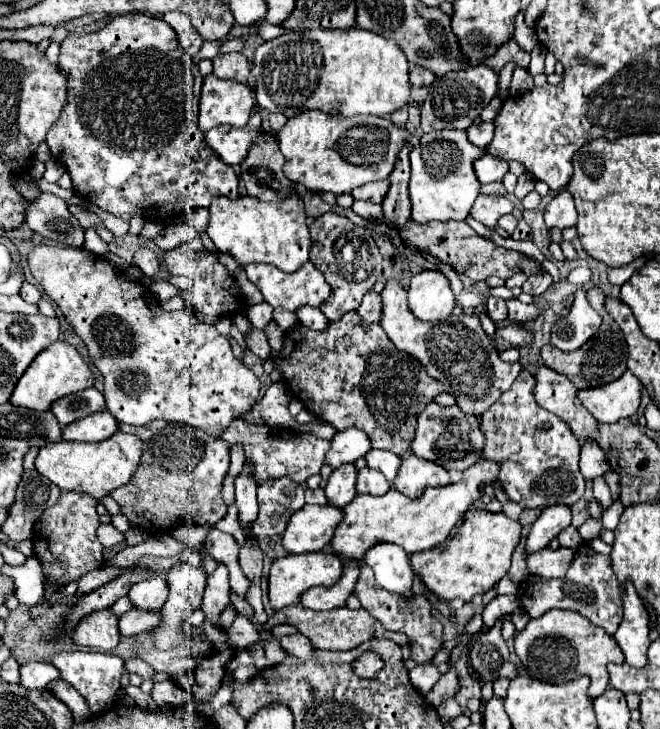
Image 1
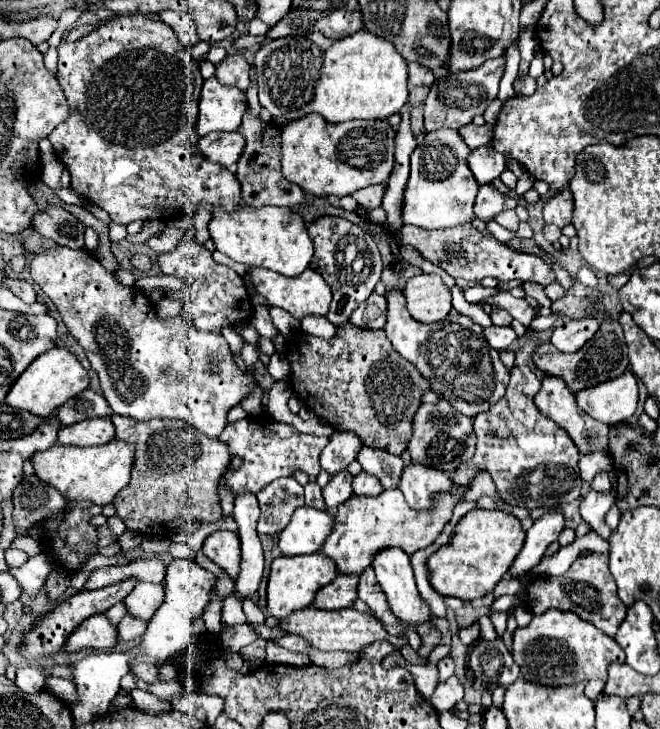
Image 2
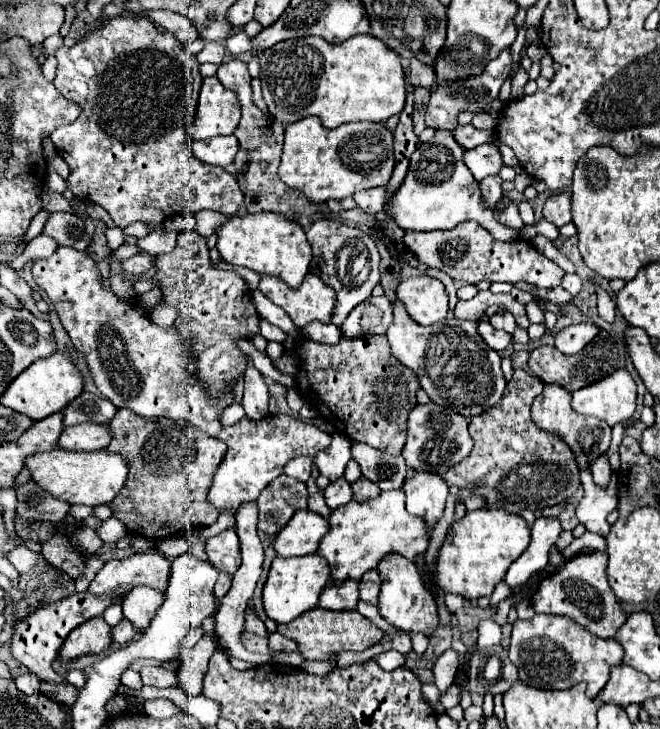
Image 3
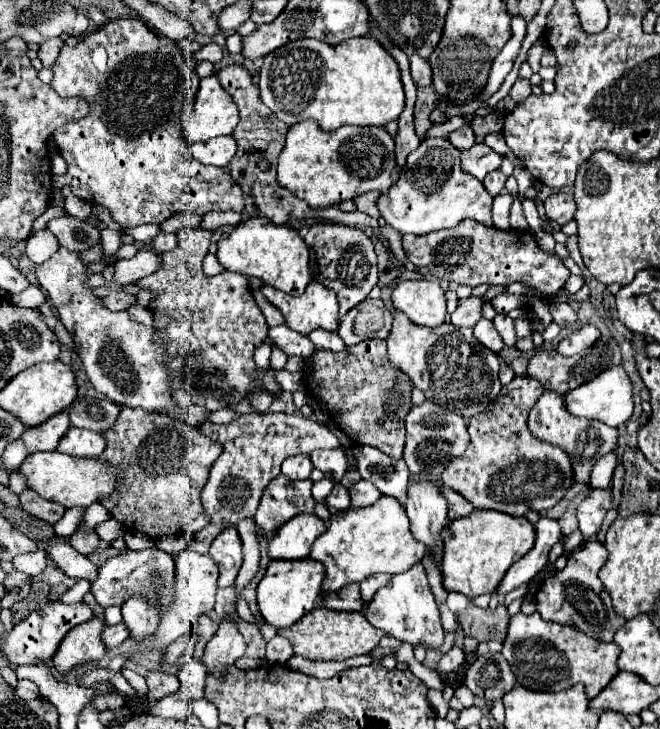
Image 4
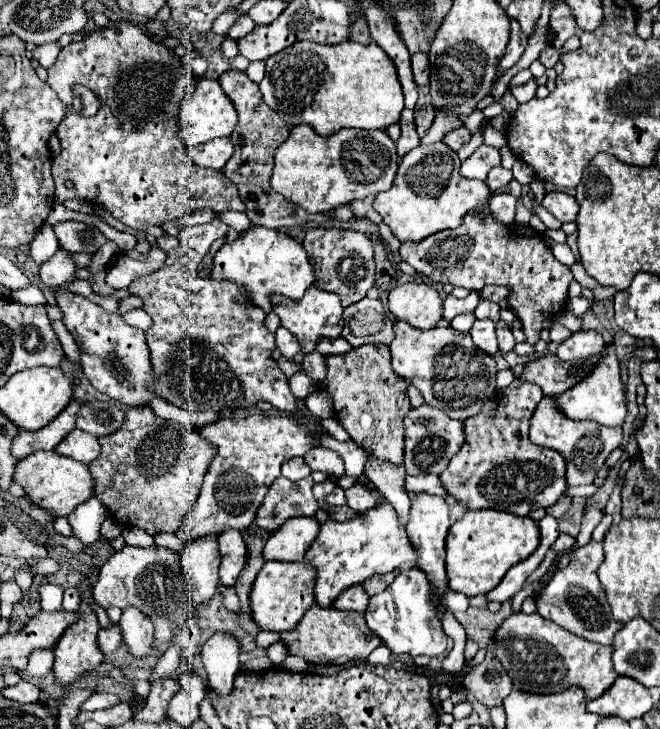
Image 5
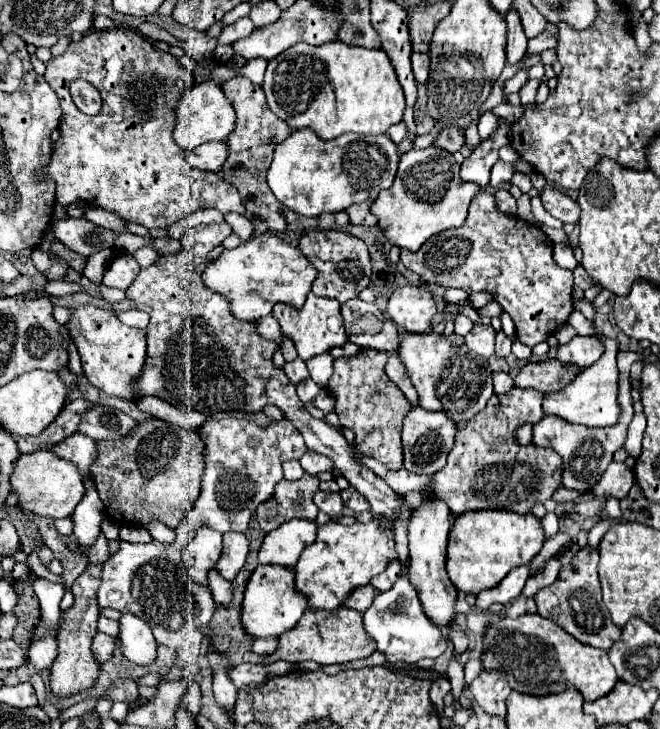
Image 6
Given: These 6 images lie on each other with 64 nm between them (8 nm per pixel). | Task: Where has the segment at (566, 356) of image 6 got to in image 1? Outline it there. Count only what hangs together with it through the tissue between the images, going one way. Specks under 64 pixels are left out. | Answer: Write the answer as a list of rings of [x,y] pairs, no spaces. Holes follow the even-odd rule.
[[[580,288],[574,292],[574,304],[568,310],[562,310],[550,330],[550,342],[562,352],[580,348],[594,332],[600,328],[602,316],[590,306],[586,290]]]

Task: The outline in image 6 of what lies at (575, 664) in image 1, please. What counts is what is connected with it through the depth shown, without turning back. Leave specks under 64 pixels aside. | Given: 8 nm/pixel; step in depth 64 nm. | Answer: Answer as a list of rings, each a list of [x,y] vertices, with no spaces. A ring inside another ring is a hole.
[[[538,614],[502,618],[486,630],[486,640],[488,642],[482,656],[484,668],[502,670],[508,676],[510,688],[522,694],[546,696],[550,692],[560,692],[560,682],[564,682],[566,686],[578,688],[586,700],[598,700],[618,682],[608,652],[574,640],[574,636],[562,632],[558,624]]]

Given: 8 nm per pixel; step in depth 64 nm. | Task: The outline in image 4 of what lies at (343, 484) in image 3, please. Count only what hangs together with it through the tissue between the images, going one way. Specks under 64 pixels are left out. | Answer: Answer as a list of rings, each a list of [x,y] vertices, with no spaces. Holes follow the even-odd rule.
[[[340,482],[334,484],[332,492],[326,496],[326,504],[336,508],[336,510],[344,510],[350,506],[350,494],[348,494],[348,488],[342,486]]]

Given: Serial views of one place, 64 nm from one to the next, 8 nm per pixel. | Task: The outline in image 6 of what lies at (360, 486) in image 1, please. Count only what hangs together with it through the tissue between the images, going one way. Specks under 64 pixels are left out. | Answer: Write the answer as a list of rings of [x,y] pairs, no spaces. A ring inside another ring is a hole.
[[[346,488],[340,492],[344,504],[352,510],[352,512],[360,512],[360,510],[370,510],[370,504],[366,504],[366,496],[362,496],[360,492],[354,492],[354,488]]]

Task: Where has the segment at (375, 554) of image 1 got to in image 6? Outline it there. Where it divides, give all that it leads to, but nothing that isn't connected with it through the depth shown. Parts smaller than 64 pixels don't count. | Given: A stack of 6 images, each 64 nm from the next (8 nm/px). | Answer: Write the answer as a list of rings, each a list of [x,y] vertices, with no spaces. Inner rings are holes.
[[[402,574],[388,592],[374,598],[374,604],[364,612],[364,628],[376,642],[376,650],[380,650],[392,664],[416,664],[420,658],[438,658],[448,644],[442,630],[426,616],[418,590],[410,584],[408,574]]]

